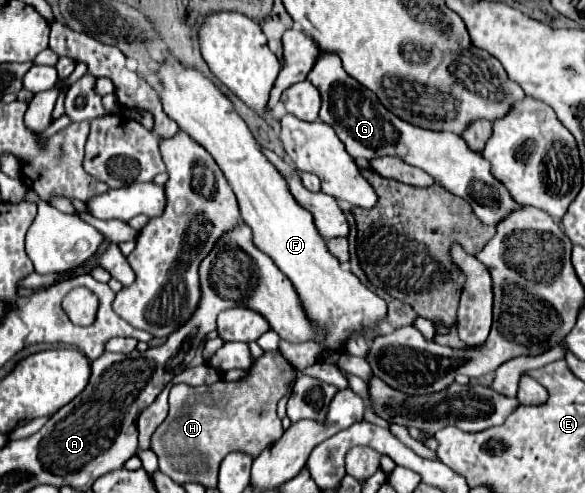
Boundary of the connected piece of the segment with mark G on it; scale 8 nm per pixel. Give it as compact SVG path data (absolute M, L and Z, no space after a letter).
M321 51L319 61L315 63L307 79L319 89L323 99L319 119L335 129L337 137L345 143L345 149L353 159L363 157L367 161L373 161L377 157L391 155L403 159L409 165L421 167L435 181L439 181L441 187L469 201L475 215L485 225L497 225L509 213L523 209L523 205L517 203L511 193L493 177L491 165L489 161L485 161L483 155L473 153L465 145L465 141L453 133L433 133L421 127L413 127L407 121L401 121L399 117L389 113L371 91L367 91L363 85L357 83L357 79L345 73L337 55Z

